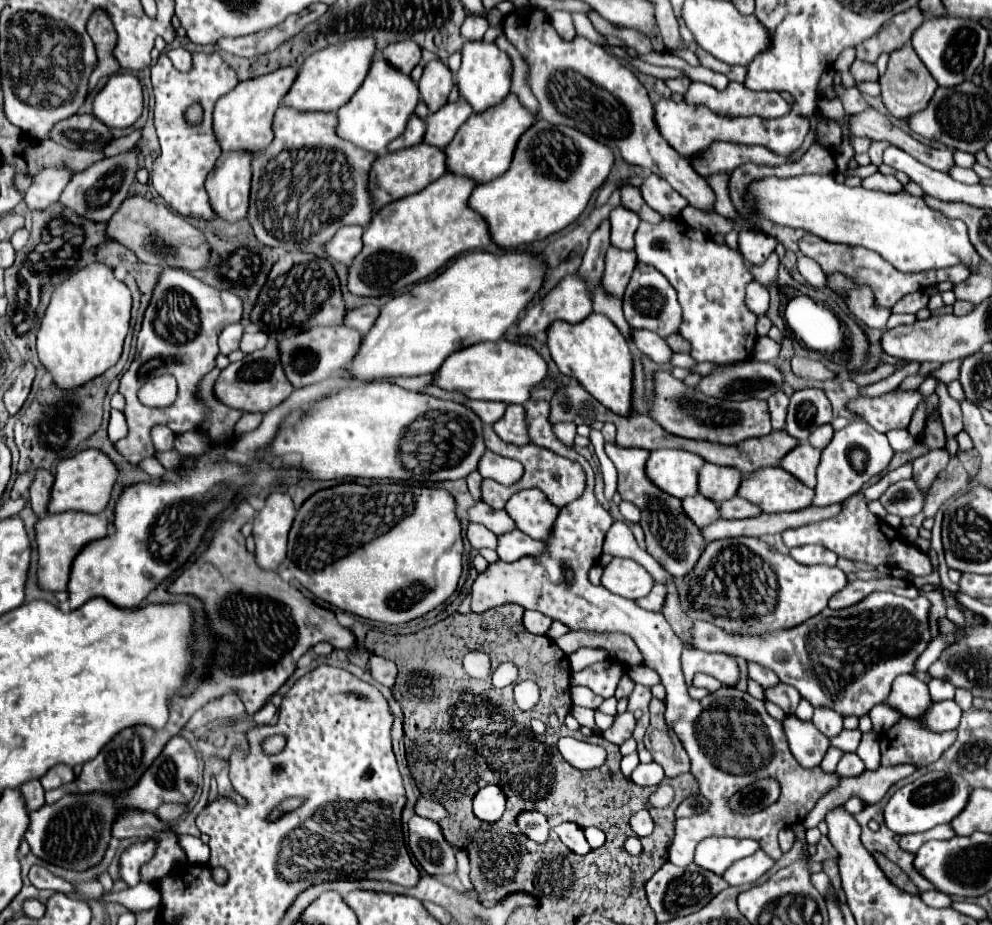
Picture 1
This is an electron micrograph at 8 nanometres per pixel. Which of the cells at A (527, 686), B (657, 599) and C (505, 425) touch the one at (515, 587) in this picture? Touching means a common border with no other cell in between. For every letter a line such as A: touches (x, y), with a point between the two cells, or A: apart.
A: apart
B: touches (645, 609)
C: touches (527, 424)

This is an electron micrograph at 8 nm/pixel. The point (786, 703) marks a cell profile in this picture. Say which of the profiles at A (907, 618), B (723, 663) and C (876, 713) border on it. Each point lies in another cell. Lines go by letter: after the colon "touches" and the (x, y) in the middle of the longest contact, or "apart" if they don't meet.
A: touches (793, 686)
B: apart
C: apart

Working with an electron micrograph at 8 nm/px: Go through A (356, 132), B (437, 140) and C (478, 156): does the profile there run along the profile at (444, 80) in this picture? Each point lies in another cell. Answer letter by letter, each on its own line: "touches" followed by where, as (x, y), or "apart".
A: touches (419, 92)
B: touches (439, 107)
C: apart

